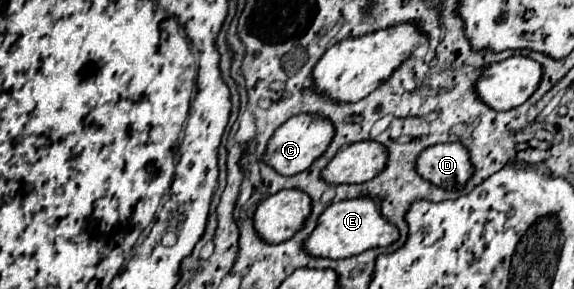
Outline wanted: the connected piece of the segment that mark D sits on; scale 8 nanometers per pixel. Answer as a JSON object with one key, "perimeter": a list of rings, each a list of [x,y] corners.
{"perimeter":[[[458,142],[428,146],[416,158],[416,172],[446,190],[462,188],[472,176],[468,150]]]}

